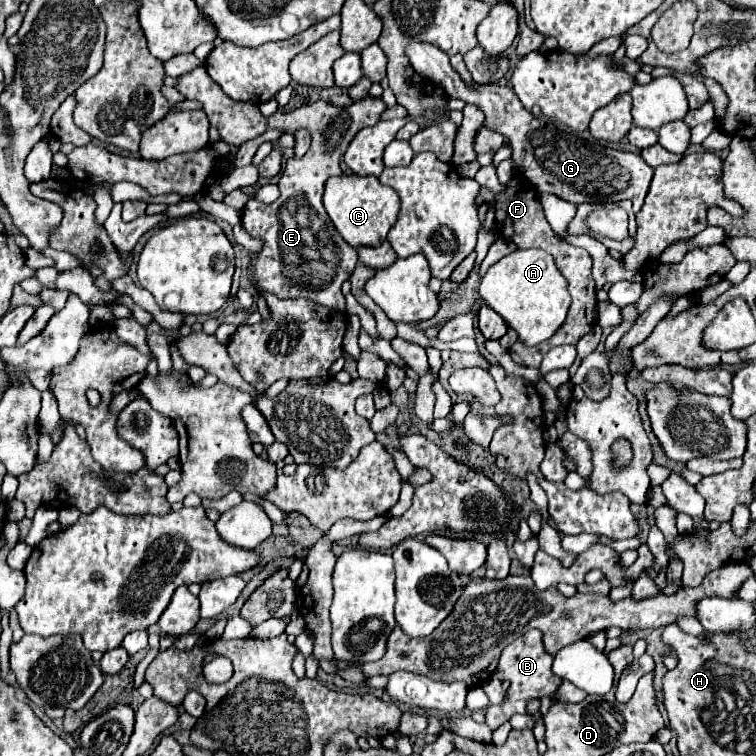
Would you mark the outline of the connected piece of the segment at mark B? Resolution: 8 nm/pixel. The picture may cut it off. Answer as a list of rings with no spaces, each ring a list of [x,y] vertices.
[[[529,630],[527,634],[523,634],[521,638],[517,638],[513,644],[509,644],[503,652],[501,652],[501,660],[497,666],[495,676],[501,680],[509,680],[511,686],[507,688],[505,694],[505,702],[497,704],[497,706],[487,706],[485,712],[485,724],[491,730],[497,730],[503,722],[507,722],[513,714],[527,714],[527,704],[531,700],[541,700],[545,696],[553,696],[557,692],[557,688],[561,686],[563,678],[557,678],[551,670],[553,664],[553,656],[547,654],[543,640],[541,640],[541,632],[539,630]]]

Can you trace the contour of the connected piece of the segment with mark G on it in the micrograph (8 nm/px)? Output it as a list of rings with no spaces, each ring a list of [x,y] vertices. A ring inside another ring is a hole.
[[[411,44],[407,46],[407,56],[417,74],[441,86],[449,98],[461,98],[467,104],[479,106],[485,114],[485,126],[503,134],[513,148],[513,160],[521,174],[533,184],[537,192],[551,192],[571,204],[591,202],[621,202],[631,200],[633,210],[639,212],[647,196],[653,168],[643,162],[639,154],[611,150],[603,146],[593,146],[583,138],[557,130],[551,120],[535,118],[529,110],[523,108],[519,98],[509,86],[501,84],[465,84],[457,70],[453,70],[449,56],[431,44]],[[525,170],[525,172],[523,172]]]

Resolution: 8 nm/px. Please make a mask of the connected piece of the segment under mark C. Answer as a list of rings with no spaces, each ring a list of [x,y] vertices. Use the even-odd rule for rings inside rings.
[[[341,174],[329,178],[325,182],[323,194],[325,210],[335,224],[341,238],[353,248],[359,246],[379,246],[389,228],[395,224],[399,214],[399,198],[397,192],[379,182],[377,176],[357,176],[357,174]]]

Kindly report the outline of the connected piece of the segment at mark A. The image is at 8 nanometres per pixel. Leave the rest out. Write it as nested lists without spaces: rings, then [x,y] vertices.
[[[535,248],[515,250],[489,266],[479,284],[479,294],[527,346],[537,346],[549,340],[563,324],[569,310],[567,280],[557,270],[553,256]]]

